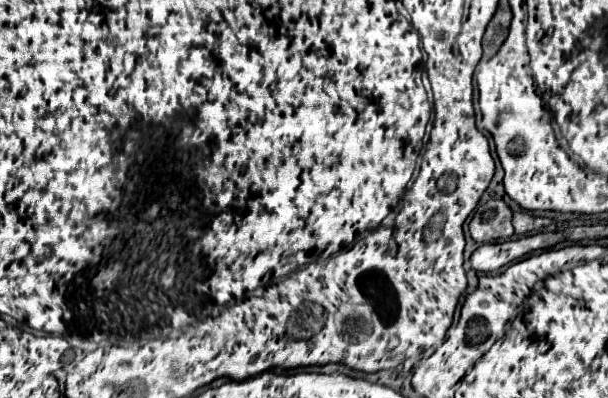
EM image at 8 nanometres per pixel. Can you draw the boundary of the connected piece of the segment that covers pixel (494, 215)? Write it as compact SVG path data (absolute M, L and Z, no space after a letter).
M489 200L475 208L475 214L469 222L471 238L479 244L511 238L513 224L511 224L511 208L503 200Z

